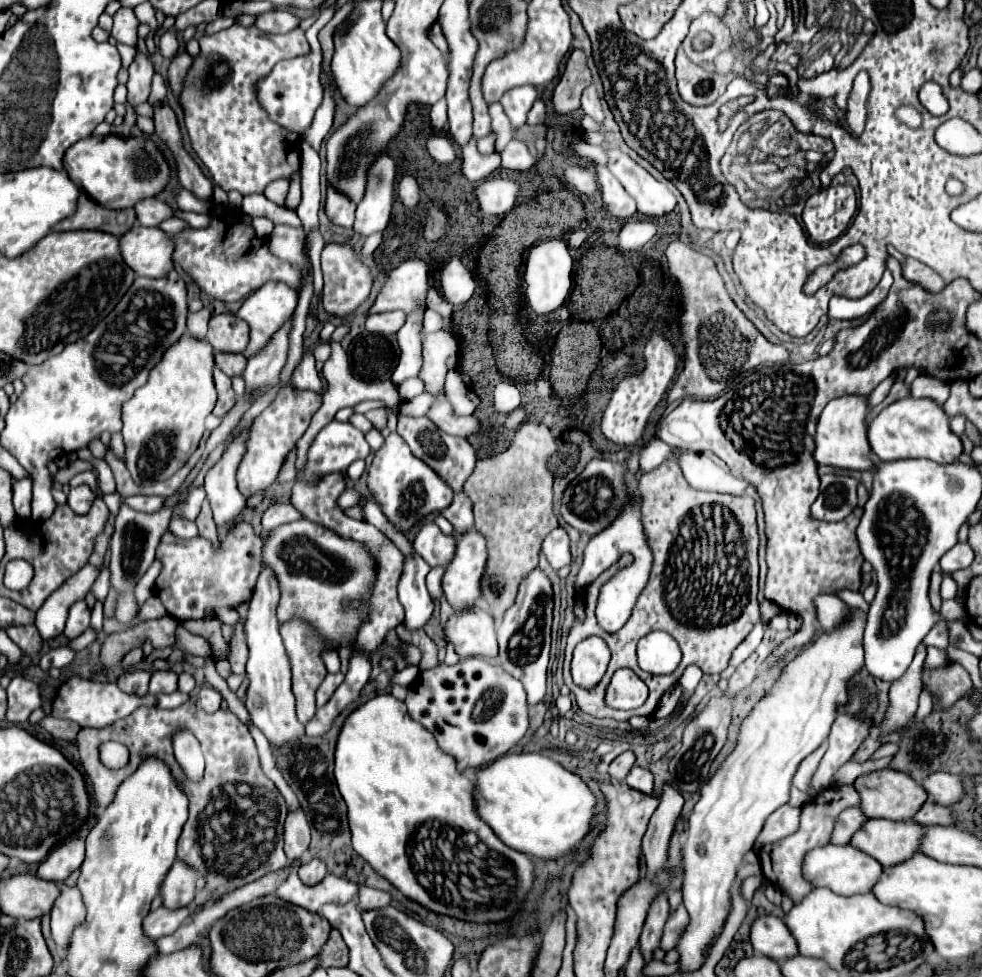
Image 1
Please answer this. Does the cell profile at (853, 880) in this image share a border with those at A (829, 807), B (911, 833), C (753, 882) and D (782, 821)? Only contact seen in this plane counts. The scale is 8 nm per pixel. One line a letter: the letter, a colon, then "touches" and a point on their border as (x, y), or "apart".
A: touches (801, 864)
B: touches (866, 853)
C: apart
D: apart

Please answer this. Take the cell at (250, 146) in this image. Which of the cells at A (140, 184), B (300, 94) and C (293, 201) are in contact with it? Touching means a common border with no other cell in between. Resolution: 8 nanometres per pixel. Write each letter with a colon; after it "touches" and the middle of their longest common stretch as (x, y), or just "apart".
A: apart
B: touches (268, 73)
C: touches (293, 173)

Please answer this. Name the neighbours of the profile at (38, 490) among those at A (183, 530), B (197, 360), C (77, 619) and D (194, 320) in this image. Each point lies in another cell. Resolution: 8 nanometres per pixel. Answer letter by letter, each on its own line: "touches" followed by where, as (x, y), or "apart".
A: apart
B: touches (147, 379)
C: apart
D: touches (185, 323)

